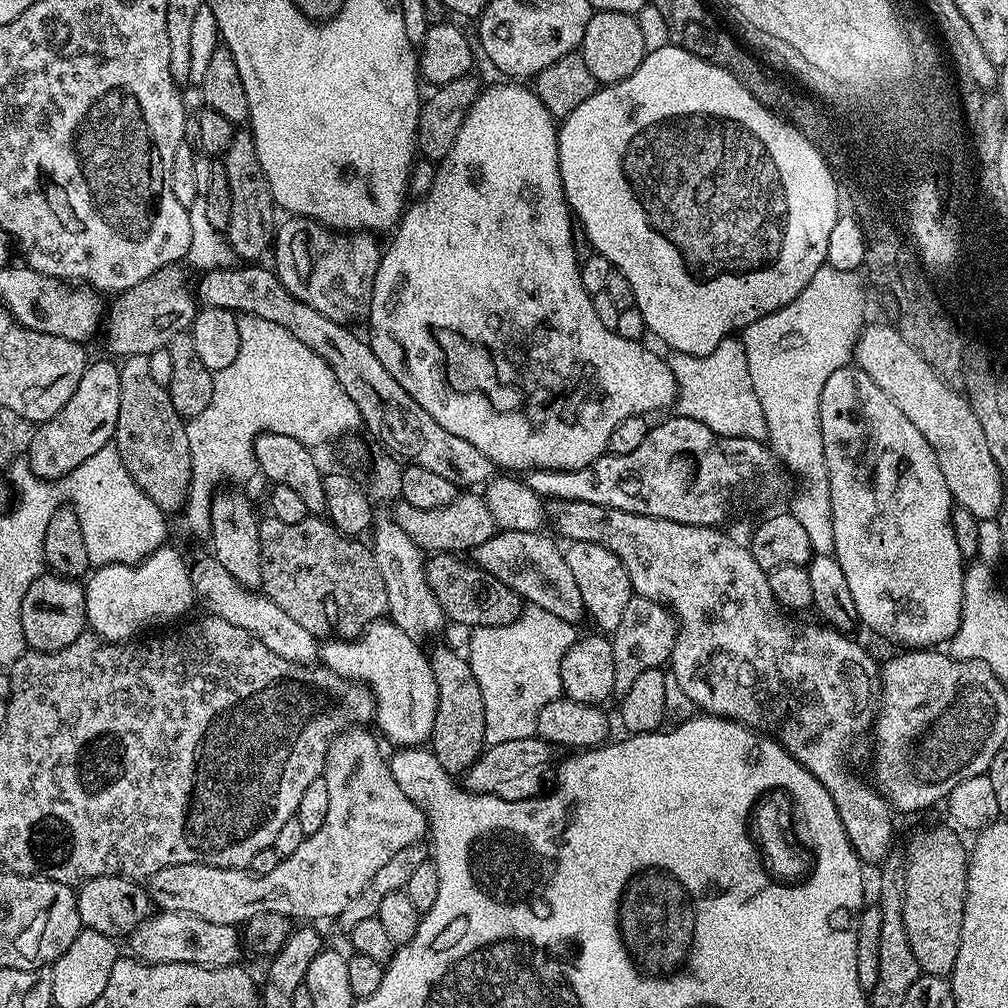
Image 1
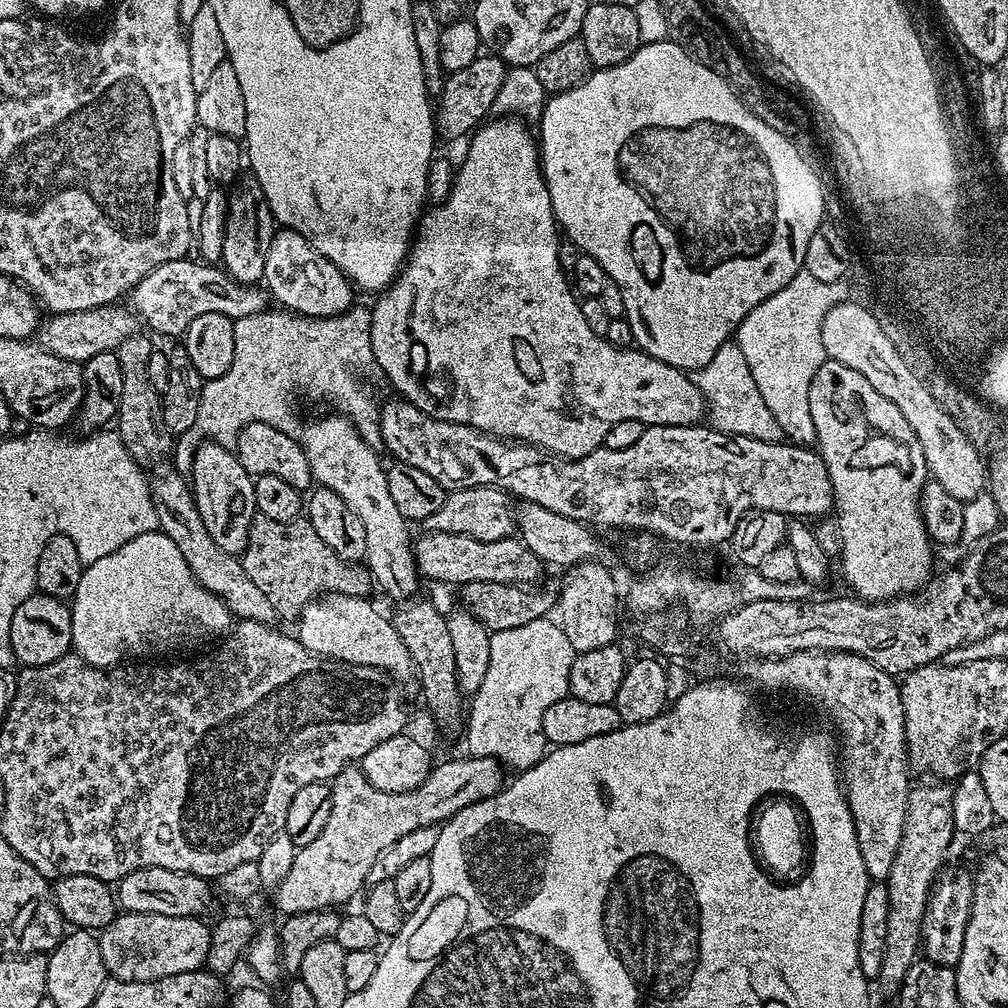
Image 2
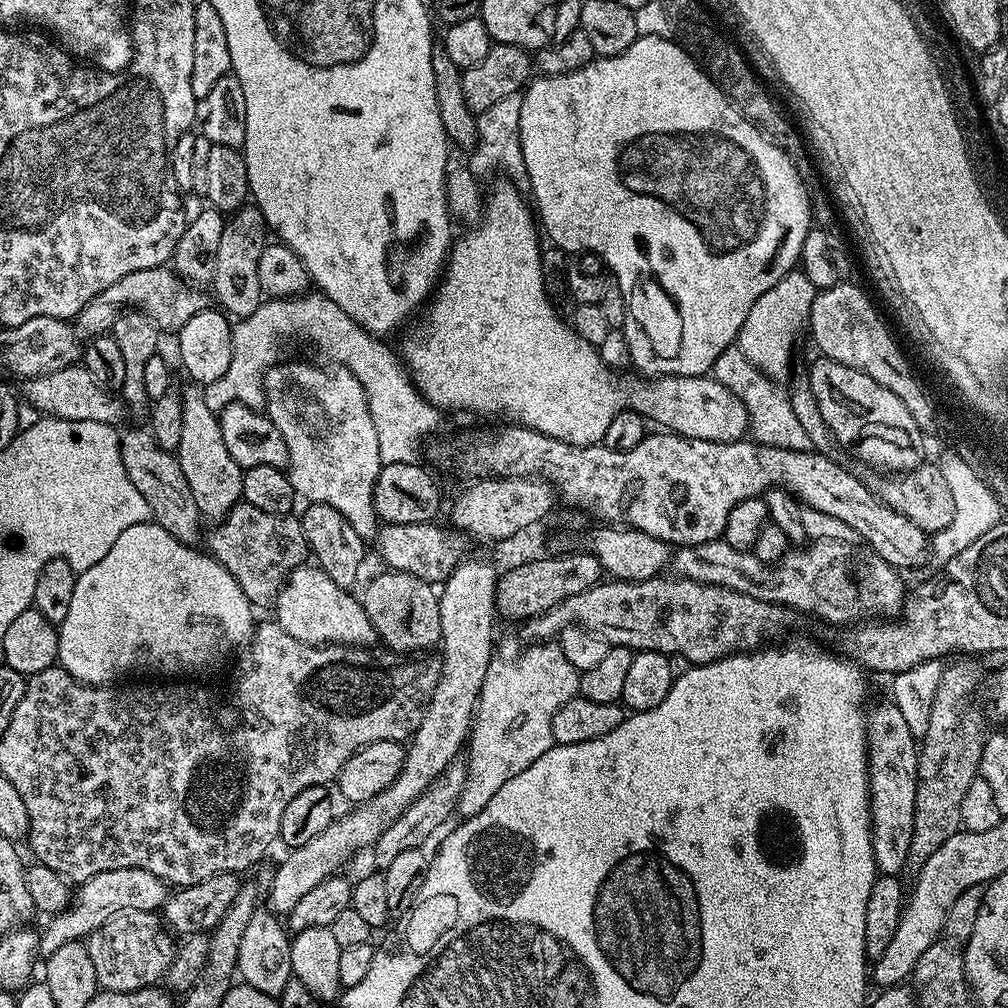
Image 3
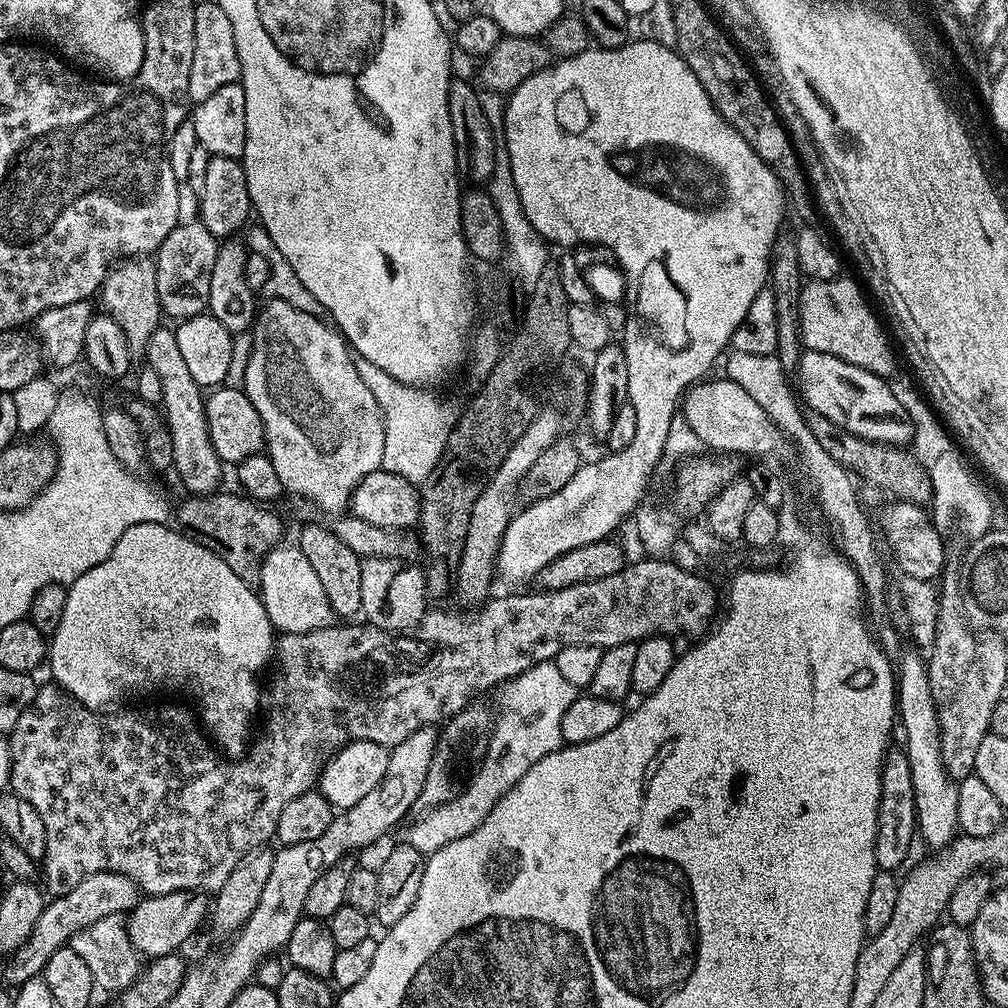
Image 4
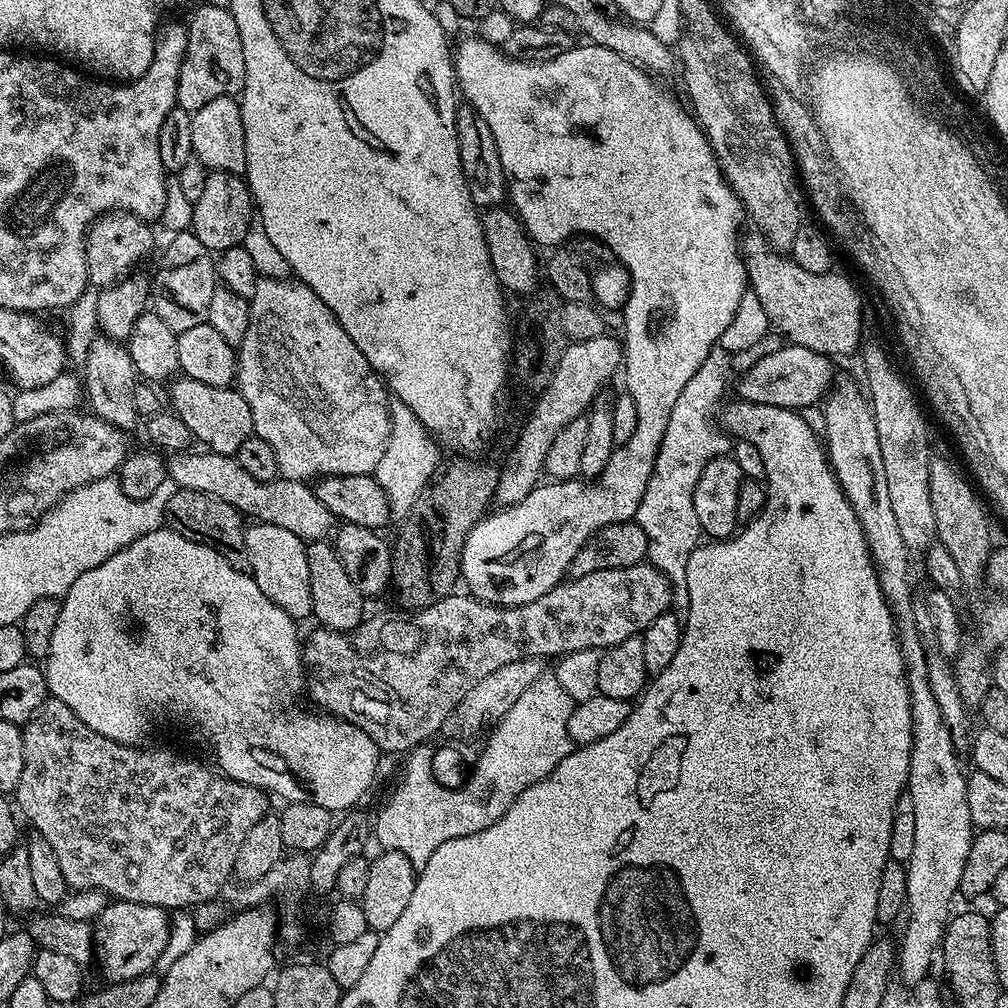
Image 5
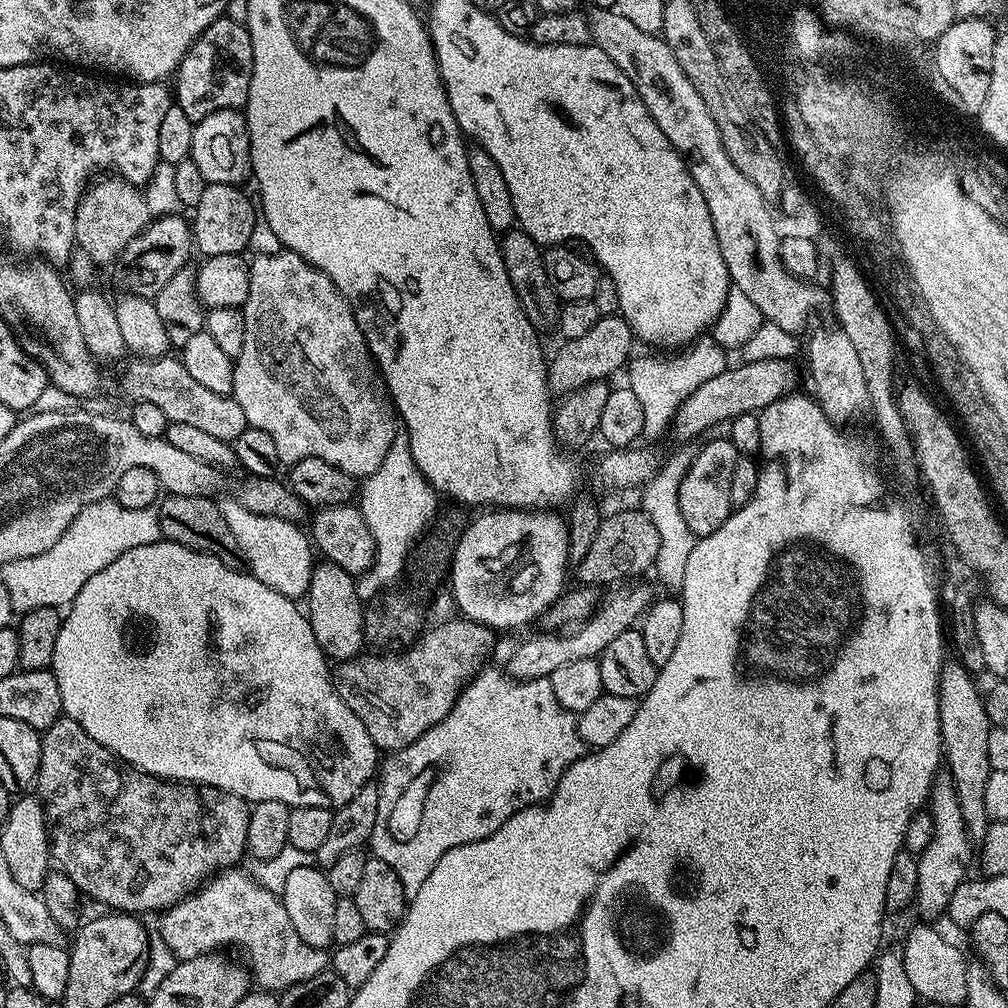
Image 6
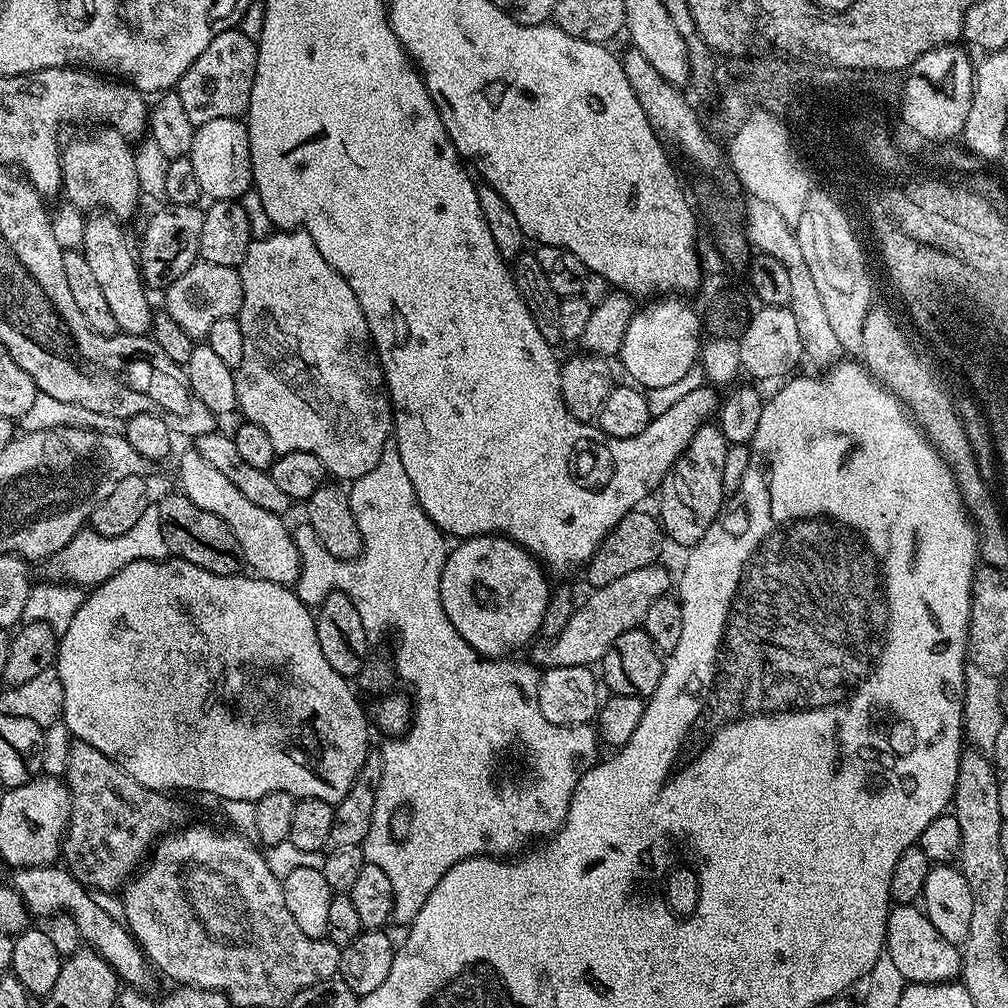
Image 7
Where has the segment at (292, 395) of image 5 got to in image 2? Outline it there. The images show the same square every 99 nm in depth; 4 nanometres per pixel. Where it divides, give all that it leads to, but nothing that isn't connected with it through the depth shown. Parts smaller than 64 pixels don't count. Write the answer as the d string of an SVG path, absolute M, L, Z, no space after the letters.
M339 414L324 416L321 420L316 420L313 424L308 424L304 428L302 443L304 453L310 462L312 479L319 487L334 490L354 514L362 521L362 527L366 530L366 554L364 560L366 567L376 580L380 583L380 588L384 592L389 592L396 599L396 602L403 602L417 595L416 587L422 584L422 577L416 569L416 554L414 551L414 536L408 533L409 521L402 518L402 513L398 506L390 499L390 486L388 485L388 474L385 465L380 465L377 449L366 446L358 434L358 430L348 420L348 417Z

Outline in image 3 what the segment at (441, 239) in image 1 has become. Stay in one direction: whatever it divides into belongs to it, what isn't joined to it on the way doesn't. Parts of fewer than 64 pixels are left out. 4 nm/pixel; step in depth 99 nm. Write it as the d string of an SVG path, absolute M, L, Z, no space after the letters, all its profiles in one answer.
M503 183L494 185L492 193L490 191L487 193L480 219L467 230L461 231L464 232L461 236L459 233L455 237L444 271L438 281L438 287L433 291L426 311L419 317L419 320L421 319L420 325L404 340L402 360L406 365L408 375L412 377L413 384L416 385L416 389L441 410L465 408L468 412L485 412L488 416L509 416L512 419L509 421L515 422L517 425L533 428L550 438L558 438L562 442L570 442L574 446L601 443L606 434L606 426L610 426L610 422L614 422L617 414L625 410L634 411L639 416L647 418L653 425L656 423L656 426L674 432L677 436L702 438L706 442L734 442L735 440L745 439L746 433L749 431L746 406L742 406L742 402L738 402L738 398L734 394L730 394L730 390L726 390L726 386L722 386L722 382L718 382L715 376L711 374L703 376L661 376L652 379L645 378L640 374L631 374L632 376L617 374L602 362L597 345L586 342L586 338L579 336L572 329L571 323L567 319L559 320L556 317L556 308L552 305L551 298L548 297L547 286L544 285L546 277L540 270L541 237L538 235L538 224L534 219L533 209L525 197L525 201L520 197L522 192L516 184Z

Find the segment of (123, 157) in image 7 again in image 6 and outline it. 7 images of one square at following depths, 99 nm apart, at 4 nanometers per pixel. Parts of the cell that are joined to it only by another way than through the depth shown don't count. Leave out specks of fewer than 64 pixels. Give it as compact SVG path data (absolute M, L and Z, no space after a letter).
M104 174L84 189L84 197L76 211L74 230L76 248L85 251L96 266L111 265L127 244L153 221L143 191L121 176Z

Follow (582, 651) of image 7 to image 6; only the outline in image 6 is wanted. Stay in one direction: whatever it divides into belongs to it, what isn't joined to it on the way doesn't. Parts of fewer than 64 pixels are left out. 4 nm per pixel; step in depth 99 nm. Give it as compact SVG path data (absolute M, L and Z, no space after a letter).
M628 582L623 586L611 589L608 597L603 597L602 603L596 611L584 621L575 625L571 630L561 631L559 634L543 634L533 640L524 640L512 652L508 660L506 671L514 680L547 680L569 662L582 662L582 658L597 659L601 652L618 638L628 628L633 627L647 612L654 599L652 588L644 582Z

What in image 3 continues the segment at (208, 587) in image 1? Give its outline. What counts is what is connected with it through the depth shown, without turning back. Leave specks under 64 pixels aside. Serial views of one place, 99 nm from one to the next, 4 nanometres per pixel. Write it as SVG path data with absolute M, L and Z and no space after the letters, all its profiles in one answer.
M147 427L123 429L120 432L120 453L122 466L126 466L126 474L130 474L130 482L134 482L138 494L142 494L150 506L152 520L162 526L162 530L178 538L178 542L199 545L202 540L202 517L198 502L194 502L194 494L186 483L186 474L182 474L182 466L175 455L162 450Z

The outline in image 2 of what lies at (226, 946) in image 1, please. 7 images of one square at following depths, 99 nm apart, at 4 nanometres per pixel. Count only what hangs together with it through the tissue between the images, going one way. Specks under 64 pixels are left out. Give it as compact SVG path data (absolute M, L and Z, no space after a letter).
M124 912L117 915L115 920L98 932L102 962L109 977L122 982L154 982L158 978L170 978L174 974L201 971L207 965L212 941L209 925L204 925L204 922L195 916L167 916L153 912Z

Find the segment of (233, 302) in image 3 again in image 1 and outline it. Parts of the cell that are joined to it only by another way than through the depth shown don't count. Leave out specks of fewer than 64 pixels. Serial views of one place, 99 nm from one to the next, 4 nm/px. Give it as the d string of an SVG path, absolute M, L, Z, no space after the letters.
M238 130L224 152L222 163L226 170L226 182L230 182L230 226L228 244L241 261L256 262L259 256L269 255L278 227L278 212L272 203L266 174L262 174L262 162L258 162L258 150L254 146L251 131Z

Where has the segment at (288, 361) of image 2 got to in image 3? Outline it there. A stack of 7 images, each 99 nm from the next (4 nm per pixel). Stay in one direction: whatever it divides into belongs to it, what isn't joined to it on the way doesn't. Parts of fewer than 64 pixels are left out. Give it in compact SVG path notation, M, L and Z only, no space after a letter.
M309 290L298 296L287 298L268 298L254 310L254 314L237 319L232 325L232 353L230 354L230 366L218 382L210 382L203 385L204 401L210 410L219 413L231 404L244 404L247 408L257 410L264 408L264 390L262 387L262 373L277 363L280 352L280 336L309 336L316 343L316 348L324 356L329 356L333 365L350 370L354 378L362 384L362 390L366 394L366 402L370 410L370 418L374 418L374 430L378 434L378 454L381 465L385 464L415 464L421 459L420 447L424 439L440 424L441 409L437 408L416 389L412 377L408 375L401 357L396 356L384 345L383 339L377 338L368 332L346 310L338 306L323 292Z

